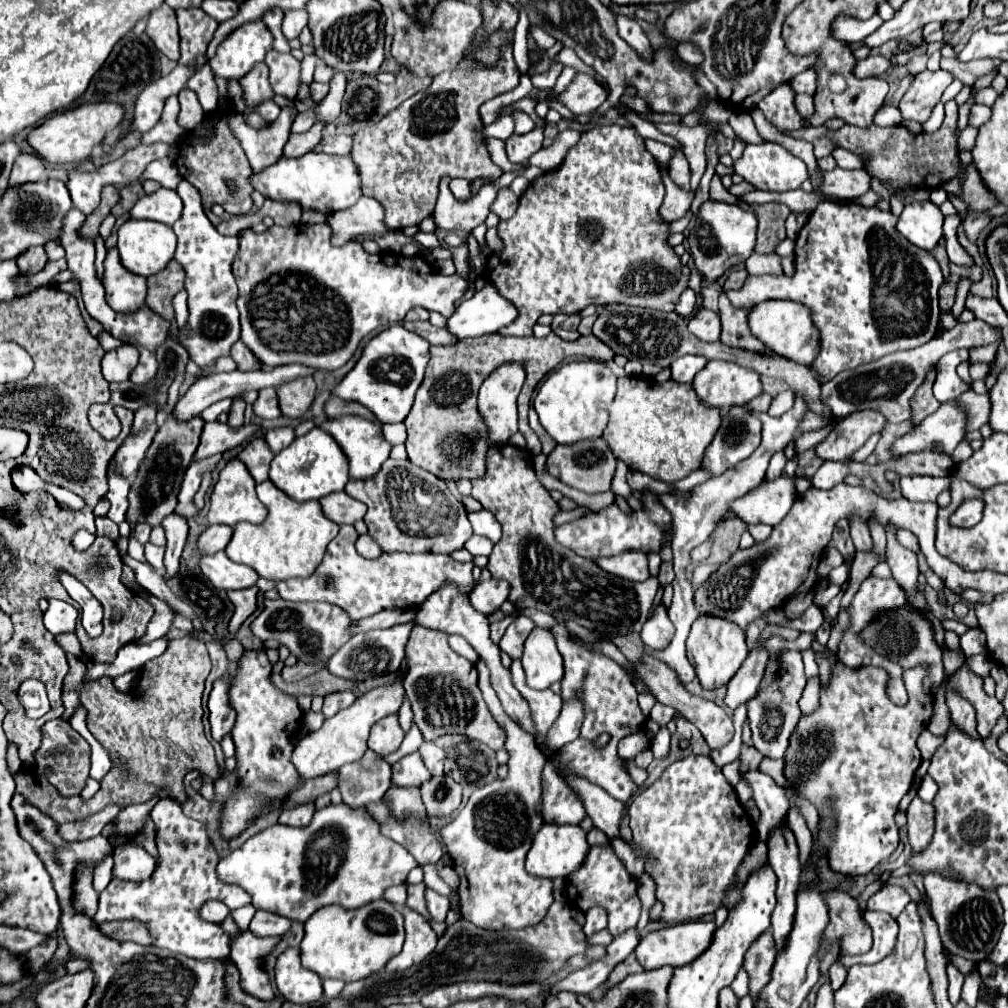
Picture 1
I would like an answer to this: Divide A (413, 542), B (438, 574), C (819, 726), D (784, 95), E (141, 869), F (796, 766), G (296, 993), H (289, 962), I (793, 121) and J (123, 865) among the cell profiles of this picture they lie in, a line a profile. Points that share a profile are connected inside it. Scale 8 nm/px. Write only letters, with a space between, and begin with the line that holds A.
A
B
C F
D I
E J
G H

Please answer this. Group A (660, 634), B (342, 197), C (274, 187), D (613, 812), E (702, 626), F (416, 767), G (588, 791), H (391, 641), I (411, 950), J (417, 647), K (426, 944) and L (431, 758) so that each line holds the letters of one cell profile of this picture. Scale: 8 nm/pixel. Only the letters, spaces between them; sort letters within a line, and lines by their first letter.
A
B C
D G
E
F
H
I K
J
L

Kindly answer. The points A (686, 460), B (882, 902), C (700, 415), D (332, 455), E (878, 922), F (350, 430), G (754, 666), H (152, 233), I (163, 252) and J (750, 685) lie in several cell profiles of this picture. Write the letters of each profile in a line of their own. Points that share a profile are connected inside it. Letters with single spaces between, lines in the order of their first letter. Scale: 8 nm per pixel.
A C
B
D
E
F
G J
H I

